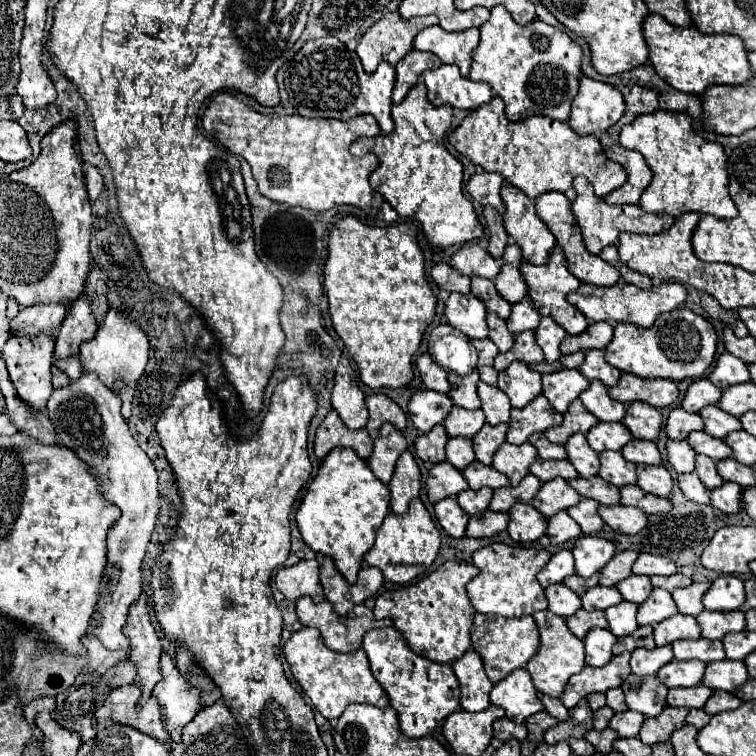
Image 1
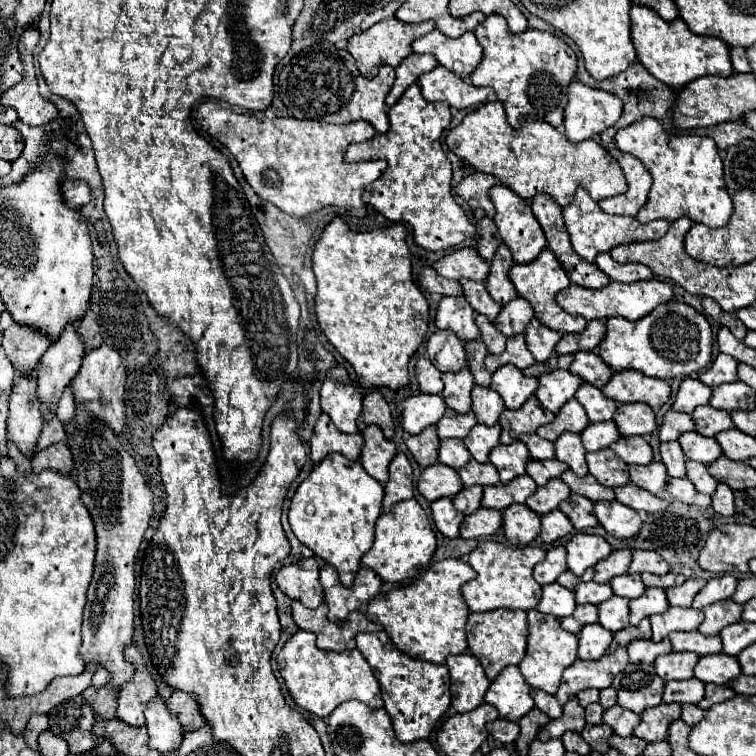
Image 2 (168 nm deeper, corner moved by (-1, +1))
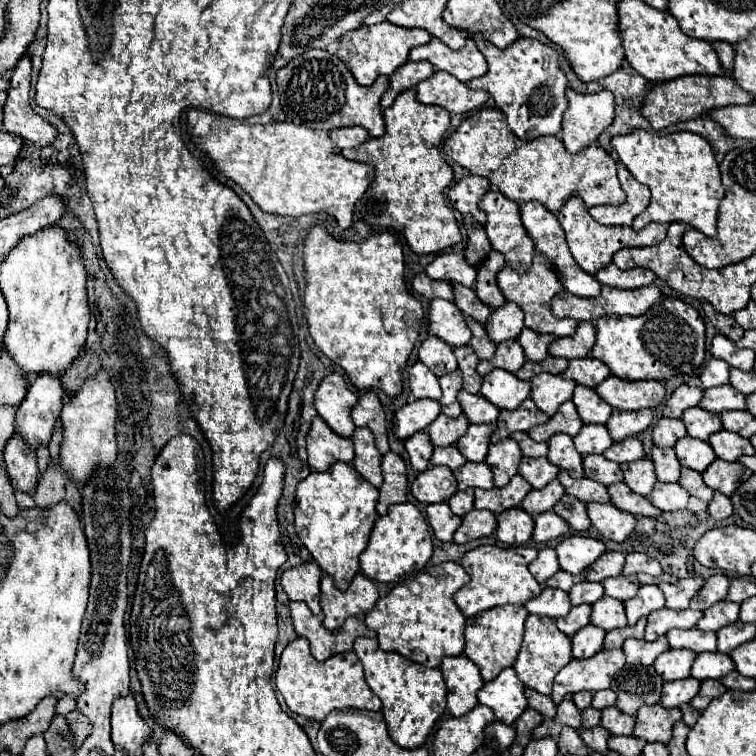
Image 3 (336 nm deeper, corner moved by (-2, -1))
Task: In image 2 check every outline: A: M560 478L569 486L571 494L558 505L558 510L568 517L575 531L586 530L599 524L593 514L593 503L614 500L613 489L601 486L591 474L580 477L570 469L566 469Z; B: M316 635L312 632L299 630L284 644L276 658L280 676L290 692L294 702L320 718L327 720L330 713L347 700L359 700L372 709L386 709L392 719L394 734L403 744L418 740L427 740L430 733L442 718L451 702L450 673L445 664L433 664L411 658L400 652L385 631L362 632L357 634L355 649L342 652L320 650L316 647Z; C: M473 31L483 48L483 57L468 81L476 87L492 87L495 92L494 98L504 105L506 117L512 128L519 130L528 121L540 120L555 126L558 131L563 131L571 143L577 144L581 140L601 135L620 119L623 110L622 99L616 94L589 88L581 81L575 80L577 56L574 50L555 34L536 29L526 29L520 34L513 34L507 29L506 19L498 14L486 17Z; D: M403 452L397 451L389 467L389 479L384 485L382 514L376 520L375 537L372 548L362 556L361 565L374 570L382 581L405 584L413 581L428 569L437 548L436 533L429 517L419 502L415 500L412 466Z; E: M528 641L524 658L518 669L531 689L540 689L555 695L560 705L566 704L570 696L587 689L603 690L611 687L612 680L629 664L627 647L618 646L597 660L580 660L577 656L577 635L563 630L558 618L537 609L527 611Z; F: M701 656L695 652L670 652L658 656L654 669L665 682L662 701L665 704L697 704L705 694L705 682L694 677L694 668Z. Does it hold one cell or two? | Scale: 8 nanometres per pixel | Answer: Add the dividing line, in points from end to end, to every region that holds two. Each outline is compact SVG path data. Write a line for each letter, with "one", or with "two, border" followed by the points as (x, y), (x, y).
A: two, border (571, 492), (574, 491), (584, 495), (592, 503)
B: two, border (355, 649), (371, 668), (379, 685), (384, 706)
C: two, border (574, 78), (566, 88), (567, 101), (563, 107), (562, 114), (563, 130)
D: two, border (413, 497), (397, 501), (387, 511), (382, 513)
E: two, border (577, 659), (561, 674), (555, 694)
F: two, border (693, 677), (671, 679), (665, 683)

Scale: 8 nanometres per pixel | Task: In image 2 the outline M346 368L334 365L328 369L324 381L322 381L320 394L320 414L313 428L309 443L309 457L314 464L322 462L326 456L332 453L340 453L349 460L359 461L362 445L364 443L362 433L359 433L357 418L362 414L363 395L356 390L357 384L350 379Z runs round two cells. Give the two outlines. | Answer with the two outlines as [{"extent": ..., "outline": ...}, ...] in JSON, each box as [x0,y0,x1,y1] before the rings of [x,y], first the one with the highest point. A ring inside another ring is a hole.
[{"extent":[319,364,364,434],"outline":[[[335,364],[326,372],[319,390],[322,412],[345,434],[359,432],[357,418],[363,409],[364,394],[356,390],[357,384],[350,378],[346,368]]]},{"extent":[309,414,362,464],"outline":[[[320,414],[313,428],[309,443],[309,457],[314,464],[322,462],[332,453],[340,453],[349,460],[359,461],[362,445],[362,433],[345,434],[339,432],[328,414]]]}]

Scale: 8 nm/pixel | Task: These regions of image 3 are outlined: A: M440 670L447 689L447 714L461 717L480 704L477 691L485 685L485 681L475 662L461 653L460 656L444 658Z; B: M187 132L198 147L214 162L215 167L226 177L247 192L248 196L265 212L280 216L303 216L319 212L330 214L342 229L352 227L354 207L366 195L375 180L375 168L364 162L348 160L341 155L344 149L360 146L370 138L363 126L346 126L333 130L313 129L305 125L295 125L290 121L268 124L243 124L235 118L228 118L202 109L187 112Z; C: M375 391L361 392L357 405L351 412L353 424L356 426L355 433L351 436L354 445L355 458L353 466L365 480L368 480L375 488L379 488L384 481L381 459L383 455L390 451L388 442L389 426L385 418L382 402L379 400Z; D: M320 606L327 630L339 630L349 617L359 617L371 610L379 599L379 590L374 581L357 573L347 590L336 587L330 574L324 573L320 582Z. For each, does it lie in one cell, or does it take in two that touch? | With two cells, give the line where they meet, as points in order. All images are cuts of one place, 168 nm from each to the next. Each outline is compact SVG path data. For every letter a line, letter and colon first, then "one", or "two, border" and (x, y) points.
A: one
B: one
C: two, border (356, 427), (365, 426), (373, 434), (376, 449), (382, 455)
D: one

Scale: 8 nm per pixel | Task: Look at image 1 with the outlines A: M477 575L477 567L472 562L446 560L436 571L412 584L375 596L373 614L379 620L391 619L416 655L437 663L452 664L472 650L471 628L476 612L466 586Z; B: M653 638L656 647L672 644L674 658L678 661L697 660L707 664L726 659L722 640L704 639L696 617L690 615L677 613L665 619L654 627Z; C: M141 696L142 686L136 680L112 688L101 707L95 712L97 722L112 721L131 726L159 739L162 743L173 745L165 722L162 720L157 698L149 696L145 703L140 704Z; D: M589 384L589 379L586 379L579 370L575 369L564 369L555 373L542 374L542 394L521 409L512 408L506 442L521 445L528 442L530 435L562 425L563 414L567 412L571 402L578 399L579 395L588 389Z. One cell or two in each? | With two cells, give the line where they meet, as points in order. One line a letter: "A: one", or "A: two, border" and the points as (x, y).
A: one
B: two, border (702, 636), (699, 638), (680, 638), (672, 644)
C: one
D: two, border (542, 393), (548, 402), (562, 414)

